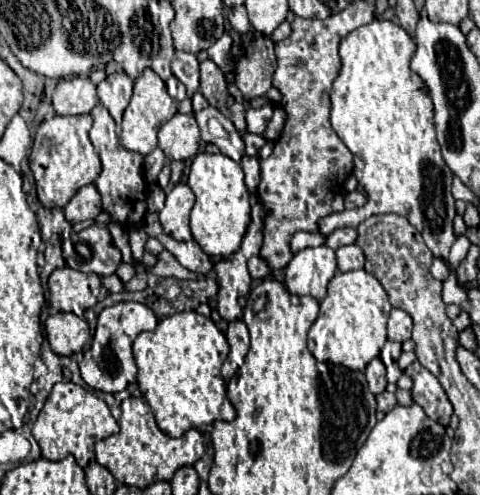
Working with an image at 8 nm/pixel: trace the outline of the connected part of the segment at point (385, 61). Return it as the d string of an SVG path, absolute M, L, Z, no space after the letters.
M375 19L349 33L341 45L339 55L343 61L339 77L333 81L331 89L331 125L349 147L355 157L353 175L367 193L367 203L359 209L343 210L323 217L317 227L325 237L341 227L357 227L373 213L397 213L409 219L409 223L421 233L429 251L447 263L449 249L455 241L453 217L455 199L451 195L451 169L441 157L439 143L435 139L433 127L433 103L431 97L421 89L423 79L409 69L409 61L415 53L415 41L397 25L385 19Z

